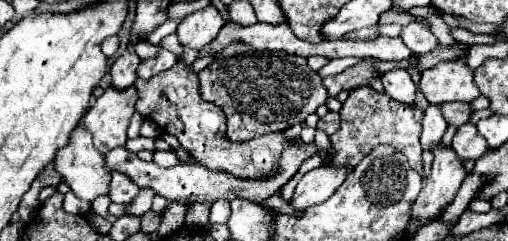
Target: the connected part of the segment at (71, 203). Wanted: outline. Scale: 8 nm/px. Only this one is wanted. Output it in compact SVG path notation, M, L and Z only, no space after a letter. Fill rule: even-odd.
M73 192L65 194L65 202L63 202L65 212L69 214L87 214L89 212L89 204L85 200L79 200Z

